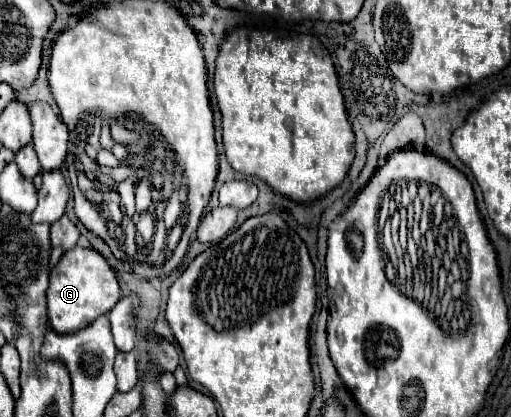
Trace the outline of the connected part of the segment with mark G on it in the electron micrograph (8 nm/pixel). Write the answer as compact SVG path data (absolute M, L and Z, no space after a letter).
M73 247L63 253L59 263L51 269L49 289L47 289L47 309L49 325L55 333L69 333L85 323L91 323L95 317L111 311L111 307L121 299L121 287L115 271L95 249Z

